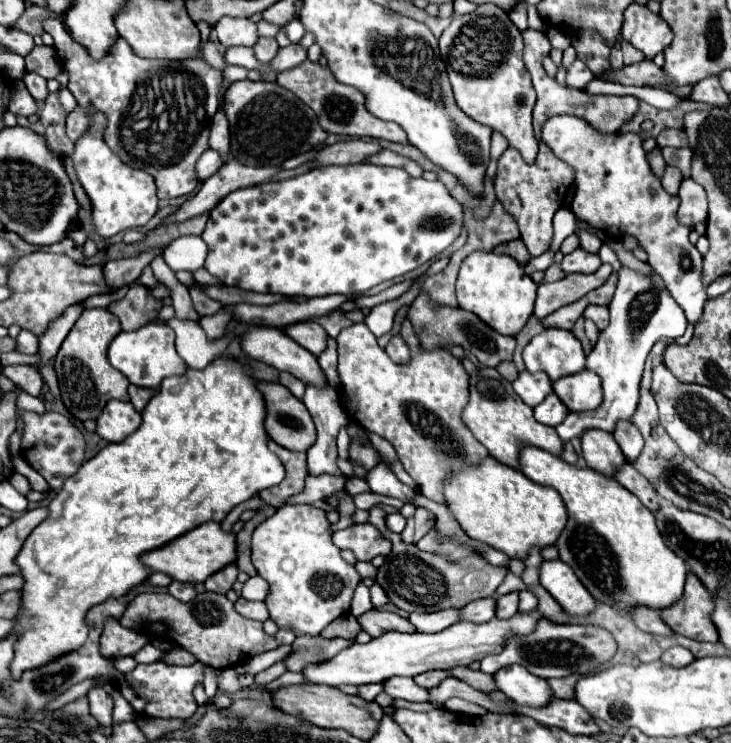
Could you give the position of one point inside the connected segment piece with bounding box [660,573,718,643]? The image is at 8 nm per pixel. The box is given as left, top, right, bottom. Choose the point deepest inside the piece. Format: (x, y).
(690, 617)

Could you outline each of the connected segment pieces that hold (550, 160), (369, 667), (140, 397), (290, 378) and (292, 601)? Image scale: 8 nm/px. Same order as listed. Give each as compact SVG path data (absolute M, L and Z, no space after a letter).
M540 143L536 163L532 165L526 165L518 151L514 149L506 149L504 155L498 159L498 175L494 181L496 197L504 205L504 209L510 211L510 215L516 219L520 239L524 241L532 257L538 257L544 251L548 251L552 239L552 217L562 207L564 195L572 183L574 183L572 167L560 161L544 143Z
M526 611L516 613L510 619L492 619L488 623L468 623L460 621L440 633L384 633L368 643L352 643L352 647L340 651L334 659L318 665L308 665L304 669L304 677L308 683L322 683L322 685L364 685L364 683L382 683L390 677L416 677L424 671L432 669L454 669L454 667L468 667L474 661L484 659L486 655L500 653L504 643L512 639L512 635L528 635L532 627L536 627L538 619L544 615L540 611Z
M130 385L128 387L128 395L130 395L130 403L134 405L136 411L142 411L148 401L152 399L154 395L154 389L144 389L144 387L136 387L136 385Z
M280 373L280 383L282 383L284 387L288 387L298 399L302 399L306 385L300 383L300 379L296 379L294 375L288 375L288 373Z
M310 505L280 507L252 533L252 563L258 575L270 583L266 607L278 627L288 627L296 635L320 635L340 615L350 609L352 593L362 577L340 557L332 543L330 523L322 509Z

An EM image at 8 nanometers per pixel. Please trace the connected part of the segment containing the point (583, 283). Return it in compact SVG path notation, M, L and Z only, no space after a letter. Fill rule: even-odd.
M602 265L596 273L592 275L568 275L556 283L542 283L538 285L538 297L536 297L536 307L534 315L544 319L556 309L570 305L578 299L582 299L588 291L600 287L608 275L612 273L610 265Z

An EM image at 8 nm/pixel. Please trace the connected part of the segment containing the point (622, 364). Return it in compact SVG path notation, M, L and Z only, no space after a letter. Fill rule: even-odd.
M628 267L618 271L616 295L610 309L610 325L600 333L598 343L586 359L586 369L594 371L602 381L602 403L600 407L584 413L568 413L568 417L556 427L556 433L562 441L580 437L586 429L604 429L612 433L618 421L632 421L640 401L640 379L644 371L644 361L658 339L676 339L686 331L686 315L676 305L672 295L666 291L660 277L642 277Z

